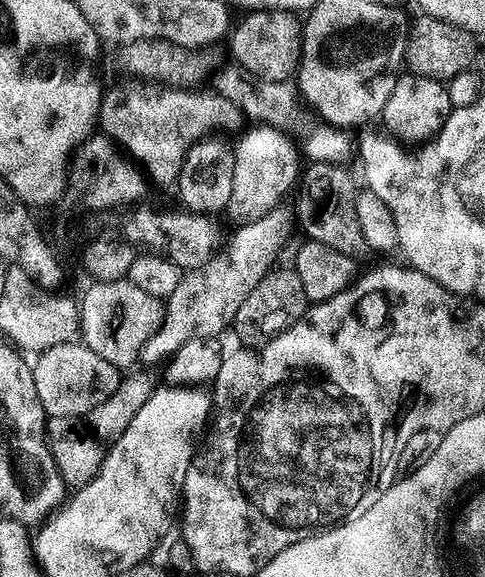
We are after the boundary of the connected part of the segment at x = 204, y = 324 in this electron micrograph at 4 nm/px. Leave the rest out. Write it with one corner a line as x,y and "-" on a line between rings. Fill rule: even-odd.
278,205
254,223
238,226
225,248
222,246
214,250
206,263
186,270
175,293
164,300
165,320
141,350
140,362
145,364
166,360
195,337
215,339
224,336
224,331
228,332
233,326
239,305
247,301
247,293
251,293
251,289
263,281
265,274
274,270
276,263
273,262
284,249
293,227
295,231
294,212
290,208
288,211
285,205

